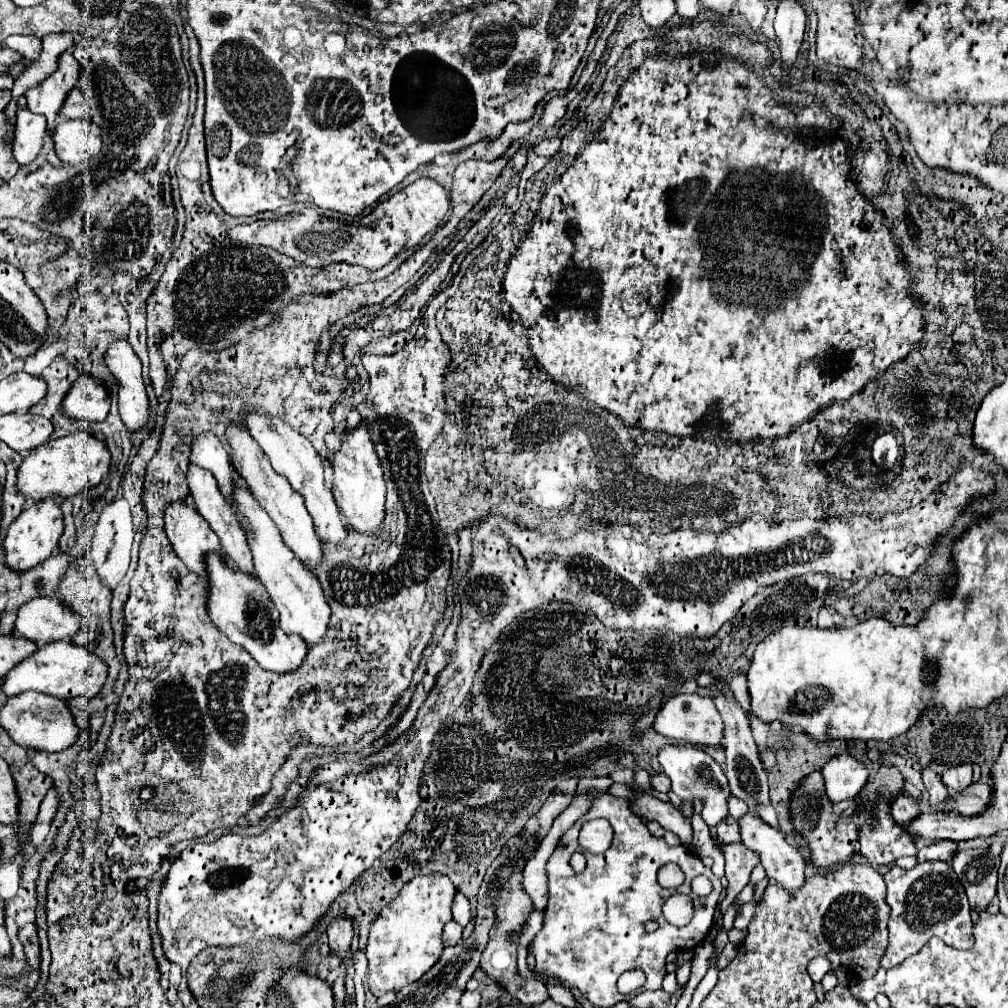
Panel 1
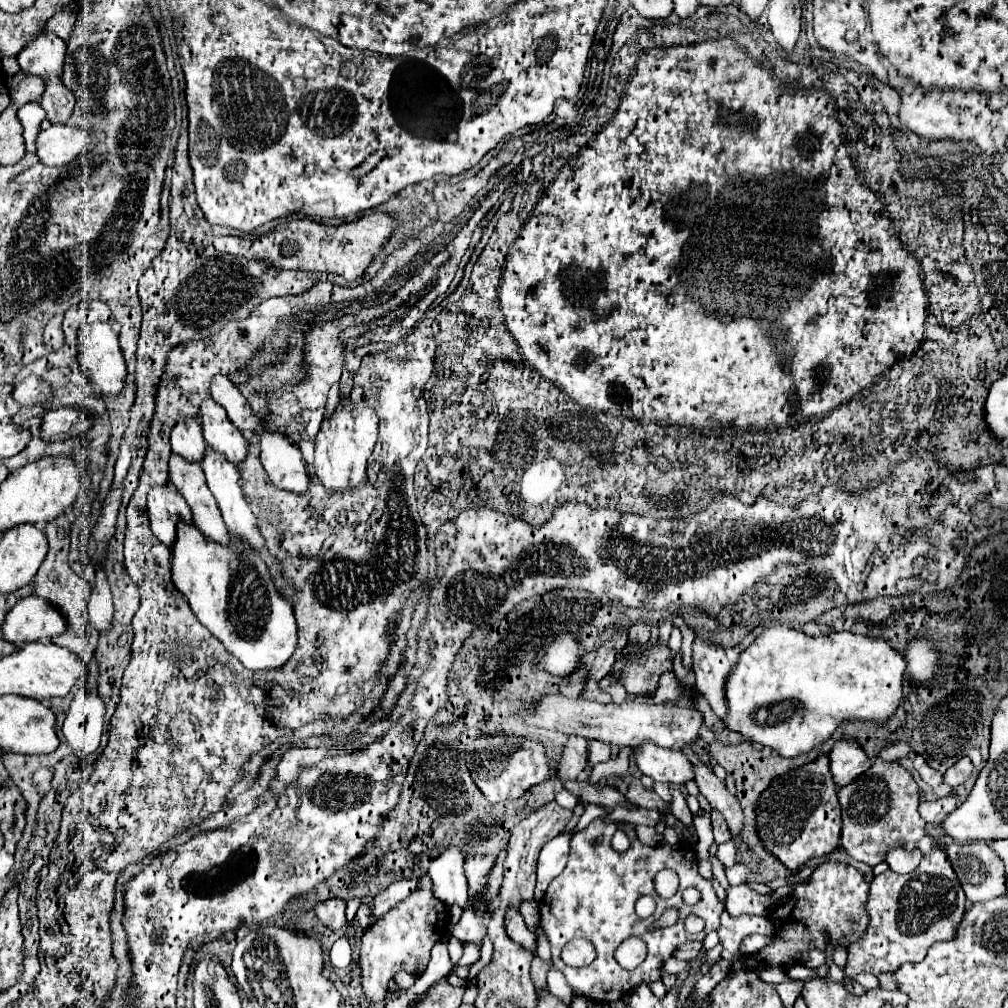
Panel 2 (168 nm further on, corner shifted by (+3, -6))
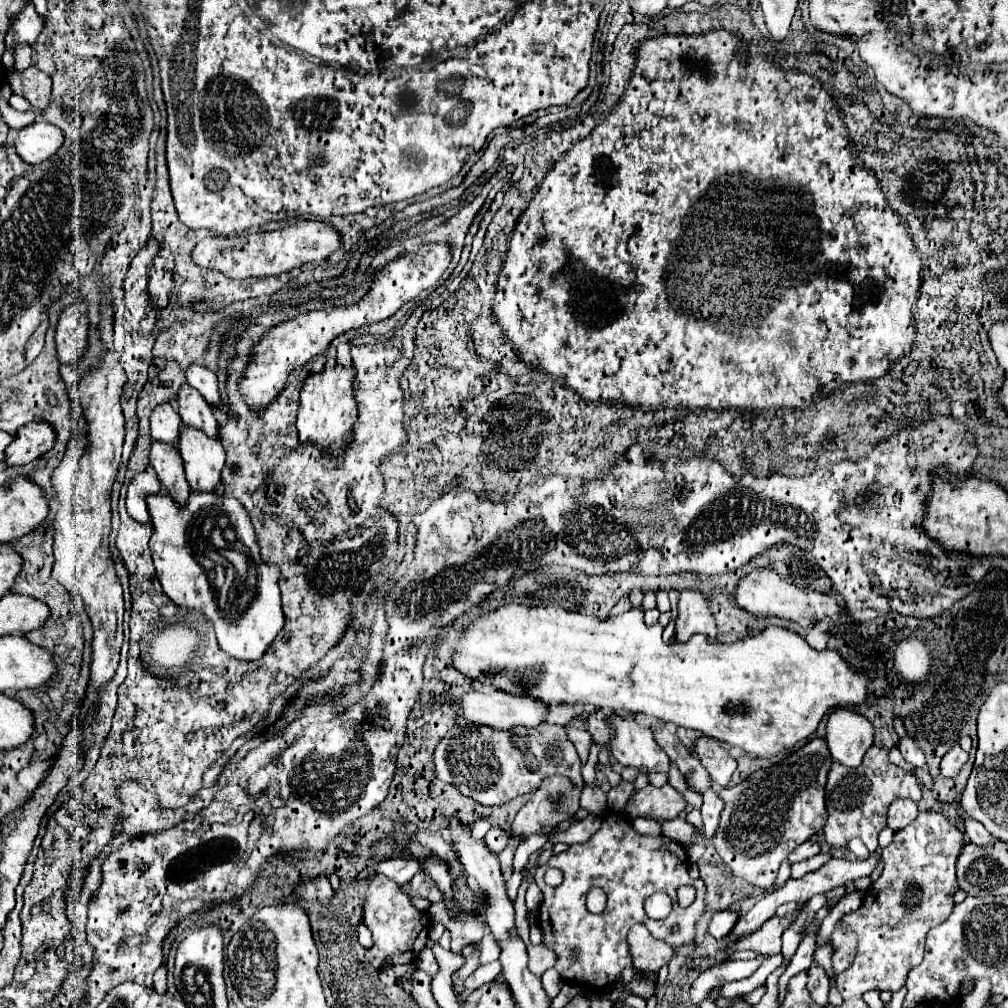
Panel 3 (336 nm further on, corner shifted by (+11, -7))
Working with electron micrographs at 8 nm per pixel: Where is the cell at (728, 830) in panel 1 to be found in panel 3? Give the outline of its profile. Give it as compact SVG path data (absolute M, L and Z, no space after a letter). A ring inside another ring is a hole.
M708 789L704 795L704 803L702 803L702 819L704 819L704 833L710 839L710 835L714 835L718 821L720 821L720 813L724 809L724 801L718 797L718 793L714 789Z

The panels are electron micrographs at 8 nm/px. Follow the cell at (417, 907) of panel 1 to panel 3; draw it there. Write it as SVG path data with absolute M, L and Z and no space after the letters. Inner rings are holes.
M374 873L368 881L368 889L362 905L362 921L372 931L372 937L374 937L374 945L372 949L366 951L366 959L376 969L414 963L426 945L426 937L430 929L428 913L418 911L412 905L412 901L404 895L400 885L382 873Z

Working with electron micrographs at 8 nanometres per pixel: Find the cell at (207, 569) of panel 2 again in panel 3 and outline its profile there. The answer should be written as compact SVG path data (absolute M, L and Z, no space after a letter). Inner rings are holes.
M160 491L156 495L148 495L146 503L154 527L148 545L152 551L156 577L164 593L176 605L196 607L202 611L214 625L220 649L230 657L242 661L260 659L266 647L274 641L274 635L278 635L282 629L284 613L278 589L278 567L262 561L256 533L246 509L236 499L218 493L190 493L186 505L180 505L166 491ZM220 549L244 549L244 555L236 555L234 551L220 555Z

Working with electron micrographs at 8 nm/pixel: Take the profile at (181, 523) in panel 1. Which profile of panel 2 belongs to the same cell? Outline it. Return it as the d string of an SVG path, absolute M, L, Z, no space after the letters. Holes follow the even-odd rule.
M170 484L164 488L150 490L148 494L148 518L154 536L166 546L172 548L176 542L176 528L178 522L184 520L186 524L192 524L190 508L186 506L186 500L170 490Z

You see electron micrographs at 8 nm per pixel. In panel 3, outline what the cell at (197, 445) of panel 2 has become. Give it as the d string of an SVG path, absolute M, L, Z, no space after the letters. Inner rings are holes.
M170 403L158 405L150 415L150 435L154 441L174 445L178 441L180 425L182 425L182 419Z

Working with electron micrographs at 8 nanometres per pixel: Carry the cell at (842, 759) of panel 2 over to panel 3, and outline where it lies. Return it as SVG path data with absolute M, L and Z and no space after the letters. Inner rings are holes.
M834 709L828 717L826 741L834 761L858 767L874 743L874 727L864 715L852 709Z

